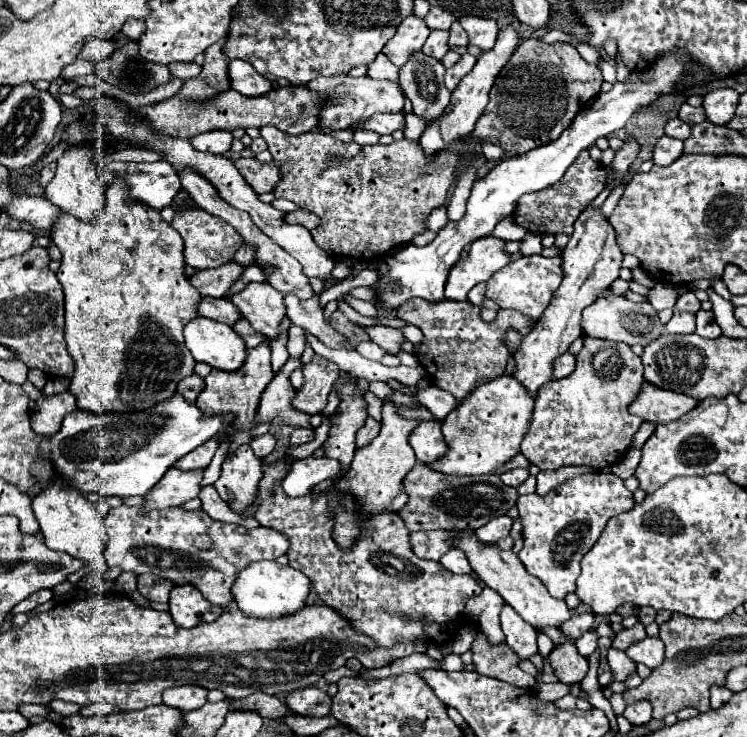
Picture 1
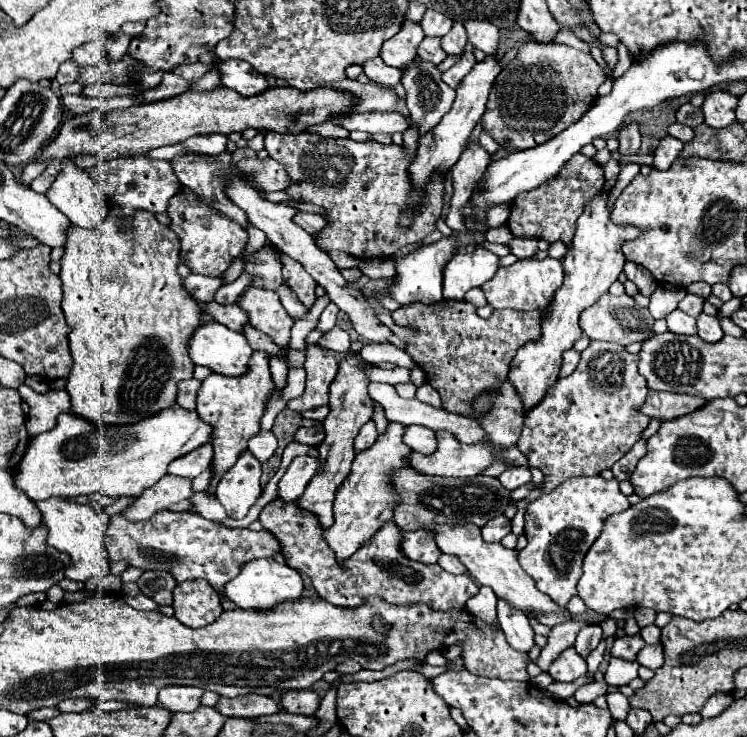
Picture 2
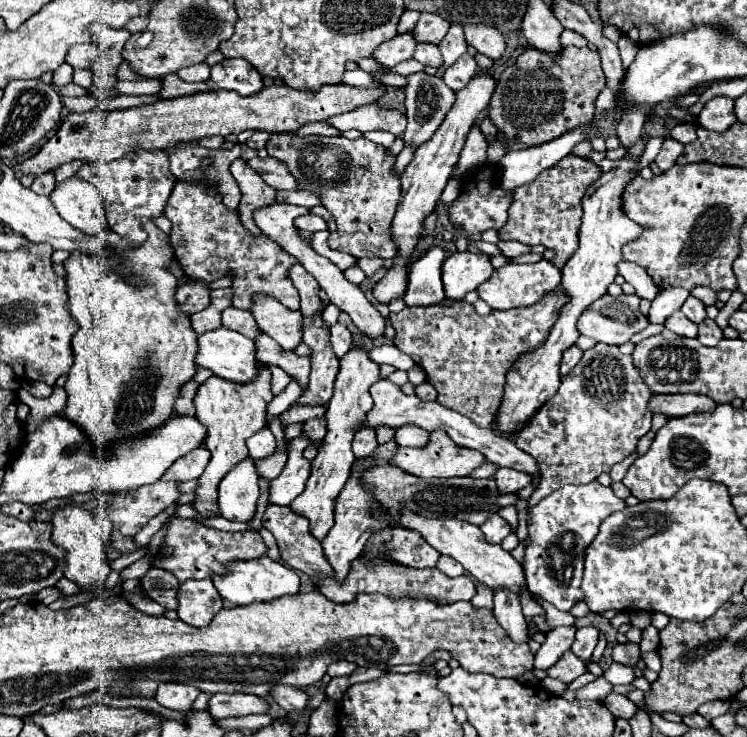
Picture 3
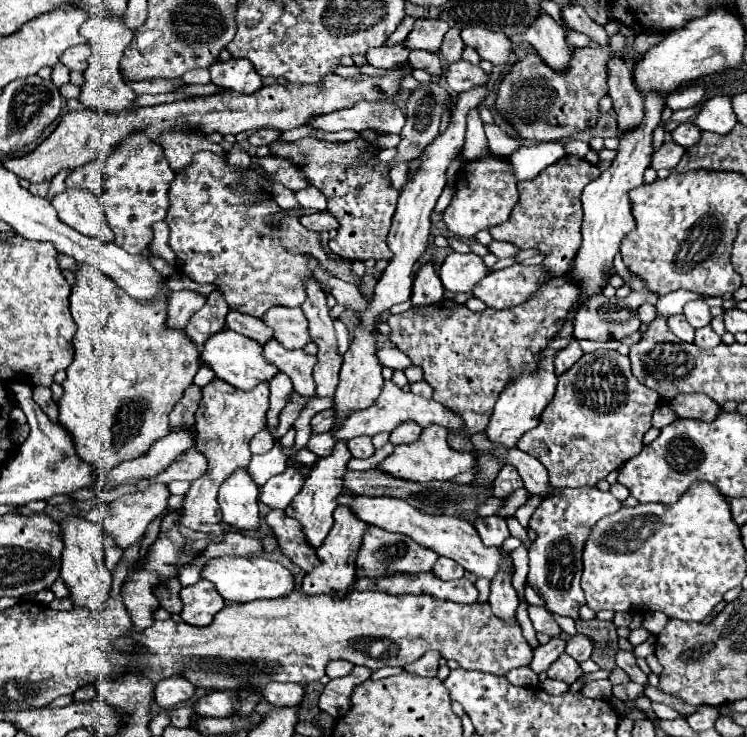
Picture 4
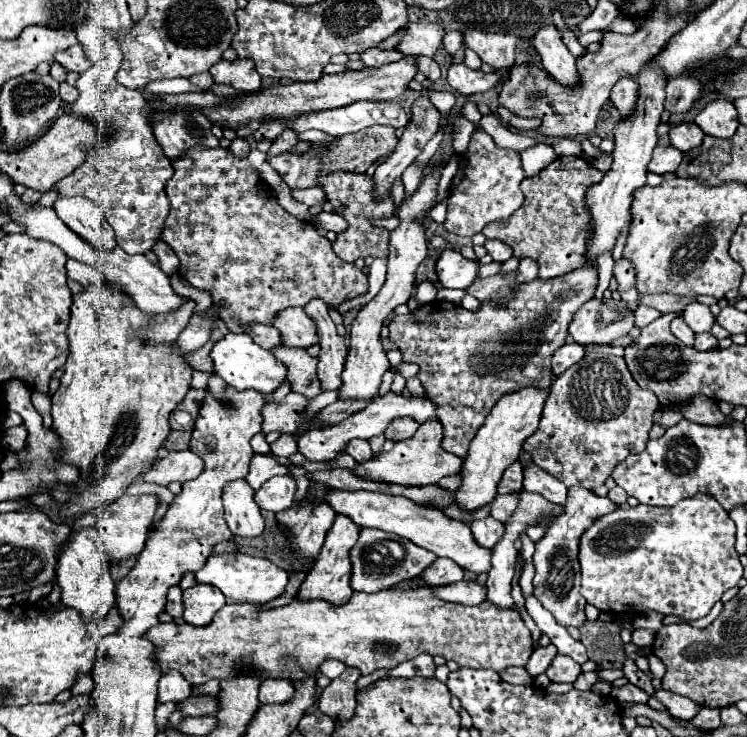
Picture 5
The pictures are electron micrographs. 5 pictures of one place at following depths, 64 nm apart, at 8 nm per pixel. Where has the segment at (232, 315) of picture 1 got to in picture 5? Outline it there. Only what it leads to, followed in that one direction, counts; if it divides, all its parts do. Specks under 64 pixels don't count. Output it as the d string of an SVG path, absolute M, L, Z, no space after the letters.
M248 324L244 326L244 332L250 334L254 338L254 342L266 350L272 350L274 346L280 344L280 334L276 332L276 328L266 326L266 324Z

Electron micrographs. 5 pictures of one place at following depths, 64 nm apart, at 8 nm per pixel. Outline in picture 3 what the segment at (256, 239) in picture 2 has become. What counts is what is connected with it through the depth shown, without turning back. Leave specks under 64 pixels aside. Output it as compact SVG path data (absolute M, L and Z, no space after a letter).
M238 158L230 166L232 176L236 178L240 190L244 192L244 202L240 202L240 220L244 224L244 228L248 228L254 236L260 236L262 232L258 230L258 226L252 220L252 210L262 204L272 204L276 192L268 184L264 184L264 180L260 176L256 176L256 172L252 168L246 168L244 164L246 162L242 158Z

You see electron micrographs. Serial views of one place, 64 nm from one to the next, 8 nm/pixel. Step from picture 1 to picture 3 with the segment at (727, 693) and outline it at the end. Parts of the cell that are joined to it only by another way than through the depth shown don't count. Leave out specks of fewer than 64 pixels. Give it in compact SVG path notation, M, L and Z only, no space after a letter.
M717 700L717 701L712 701L712 702L708 702L707 704L703 704L701 705L697 712L708 718L709 720L712 720L718 716L721 716L723 714L725 714L729 707L730 707L731 701L721 701L721 700Z

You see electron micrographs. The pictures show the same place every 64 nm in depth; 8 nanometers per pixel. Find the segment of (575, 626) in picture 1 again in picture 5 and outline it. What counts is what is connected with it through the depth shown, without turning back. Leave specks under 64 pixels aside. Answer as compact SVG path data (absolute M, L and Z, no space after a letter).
M548 644L548 646L538 646L534 648L528 664L526 664L526 670L528 674L532 674L534 678L542 672L546 672L546 668L550 666L550 662L554 660L554 656L558 654L558 648L554 644Z

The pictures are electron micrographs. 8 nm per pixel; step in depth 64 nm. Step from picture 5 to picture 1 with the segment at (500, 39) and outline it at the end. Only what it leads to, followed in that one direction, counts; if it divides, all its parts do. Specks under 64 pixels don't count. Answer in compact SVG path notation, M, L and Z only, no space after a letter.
M462 16L458 22L468 32L470 44L478 46L480 50L490 50L494 46L498 36L496 20L480 18L480 16Z

